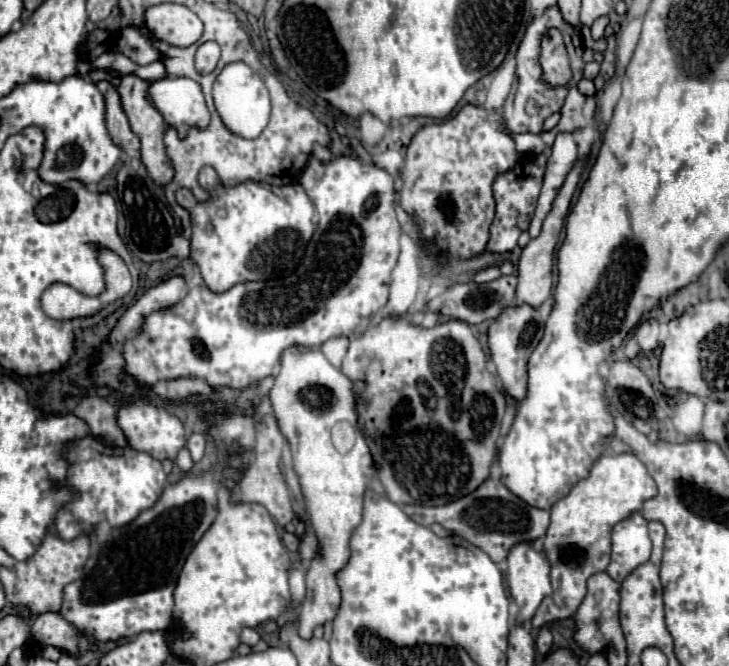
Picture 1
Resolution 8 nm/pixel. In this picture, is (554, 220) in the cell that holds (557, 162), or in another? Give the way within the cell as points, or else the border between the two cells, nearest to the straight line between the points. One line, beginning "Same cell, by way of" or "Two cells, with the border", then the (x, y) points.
Two cells, with the border (532, 238), (536, 238), (541, 233), (544, 219), (548, 216), (568, 173), (574, 168), (578, 160)

